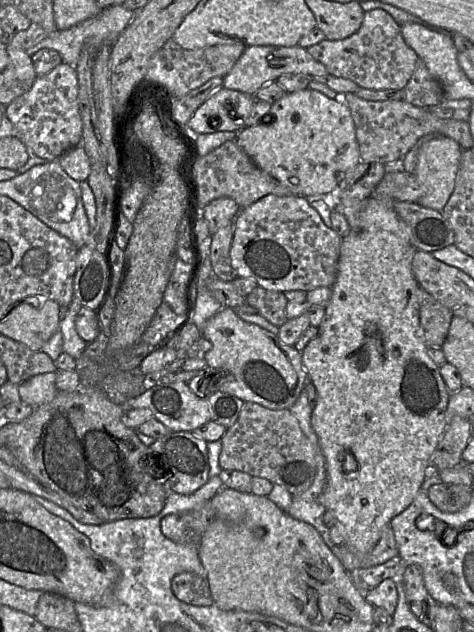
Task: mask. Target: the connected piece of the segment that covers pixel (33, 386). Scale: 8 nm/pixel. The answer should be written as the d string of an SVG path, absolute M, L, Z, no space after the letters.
M56 372L38 374L18 385L21 401L38 407L53 400L58 394Z

